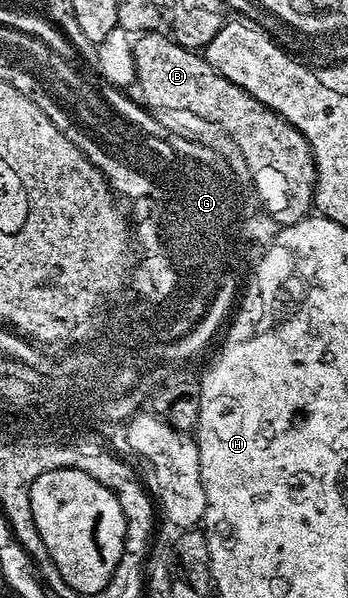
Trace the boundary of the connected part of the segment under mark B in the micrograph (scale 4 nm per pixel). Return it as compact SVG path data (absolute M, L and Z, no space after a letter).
M165 32L141 34L134 41L134 79L141 100L150 109L166 105L166 109L182 109L186 101L194 101L194 109L210 121L218 121L222 129L230 129L254 169L254 181L258 181L258 193L270 210L270 216L279 227L291 225L304 219L314 203L314 156L308 139L285 121L280 114L264 107L260 99L248 95L244 87L236 87L220 71L206 62L201 52L185 49L174 42L173 36Z

